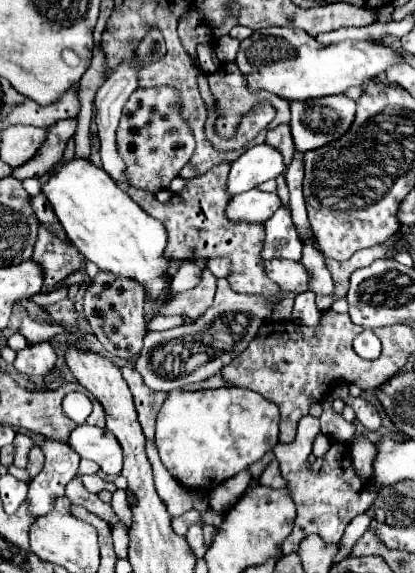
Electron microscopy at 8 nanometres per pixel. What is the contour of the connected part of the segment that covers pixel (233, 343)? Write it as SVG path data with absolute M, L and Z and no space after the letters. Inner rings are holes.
M219 278L217 281L217 295L213 305L195 321L189 325L181 325L169 331L147 331L145 335L145 345L135 359L135 369L141 373L143 383L153 389L153 391L173 391L181 389L183 385L205 381L219 373L227 363L231 363L247 345L251 339L257 335L257 329L261 323L271 319L271 309L273 309L275 299L265 299L265 297L251 297L251 295L241 295L235 293L227 280ZM205 351L209 355L209 361L201 367L197 367L193 373L181 375L179 367L181 361L185 363L187 357L193 353Z

